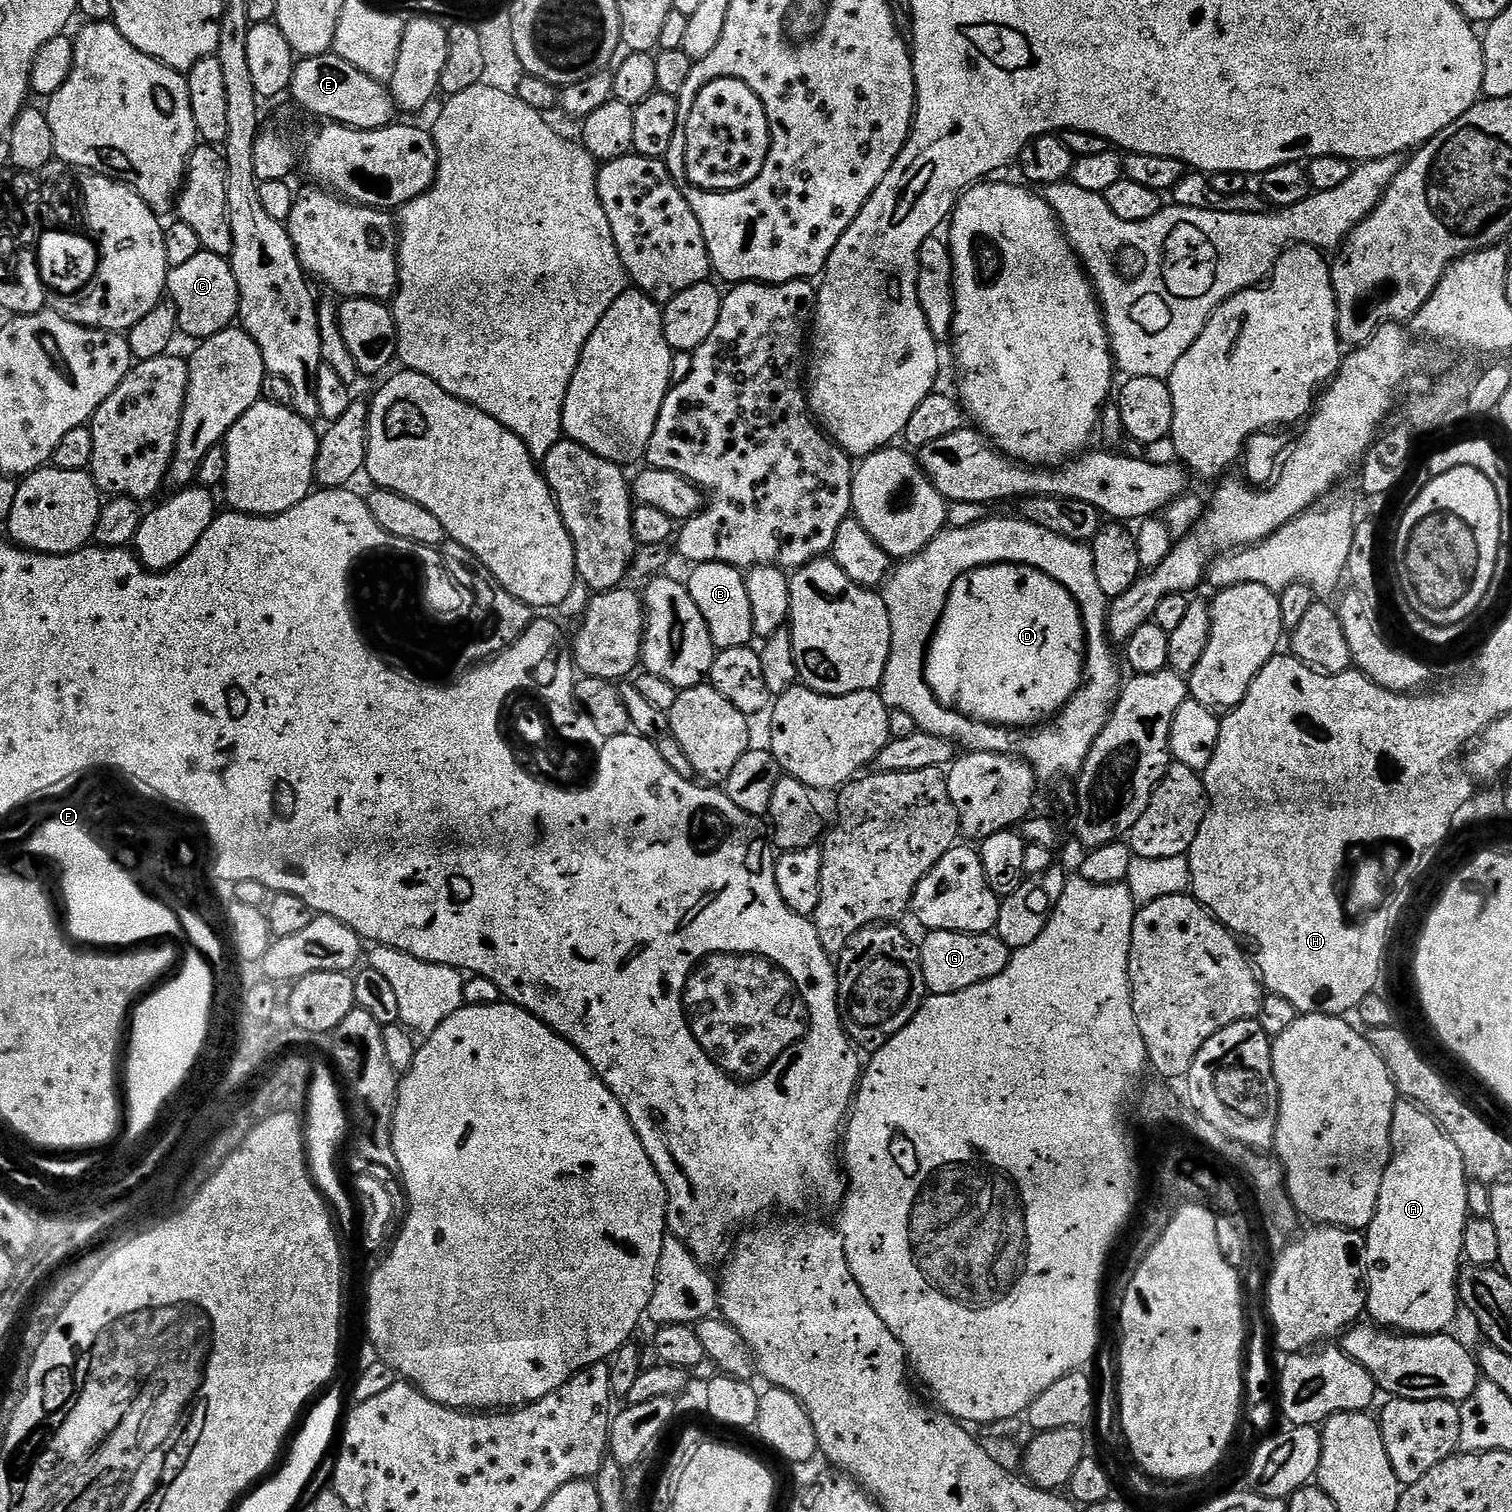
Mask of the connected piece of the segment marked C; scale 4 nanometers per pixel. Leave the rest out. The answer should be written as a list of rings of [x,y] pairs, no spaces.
[[[202,250],[190,262],[172,268],[168,273],[167,295],[174,302],[178,310],[178,322],[180,332],[183,335],[193,336],[193,341],[208,340],[214,334],[218,334],[224,328],[233,327],[234,321],[240,314],[240,291],[238,282],[234,278],[234,270],[231,263],[221,253]]]

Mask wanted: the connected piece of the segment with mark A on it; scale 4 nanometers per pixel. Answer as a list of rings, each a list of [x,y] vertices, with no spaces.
[[[1397,1099],[1392,1123],[1392,1160],[1382,1178],[1378,1206],[1366,1229],[1362,1253],[1368,1293],[1366,1312],[1376,1319],[1379,1327],[1414,1336],[1435,1336],[1449,1331],[1458,1307],[1458,1281],[1464,1255],[1462,1234],[1470,1219],[1466,1198],[1469,1183],[1462,1150],[1450,1142],[1436,1119],[1419,1104]]]

